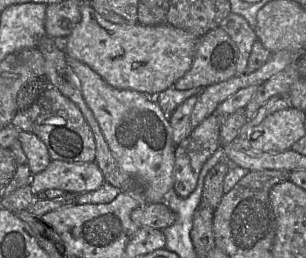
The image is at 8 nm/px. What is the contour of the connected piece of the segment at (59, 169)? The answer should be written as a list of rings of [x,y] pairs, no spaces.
[[[51,160],[46,169],[32,176],[30,186],[35,195],[48,189],[82,194],[97,190],[104,182],[96,162],[69,163]]]

